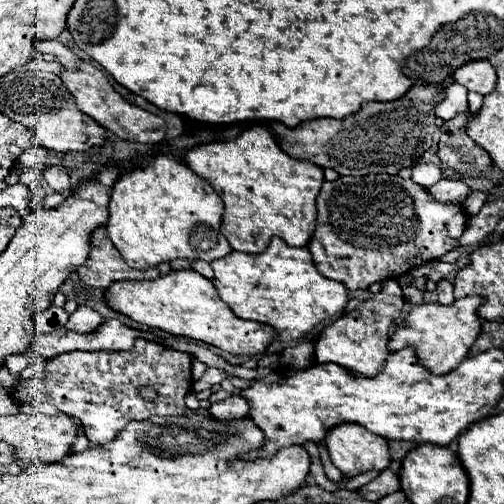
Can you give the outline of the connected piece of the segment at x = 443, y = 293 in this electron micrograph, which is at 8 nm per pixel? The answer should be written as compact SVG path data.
M442 279L442 281L438 281L436 285L438 285L438 287L436 287L436 291L438 291L438 301L440 301L442 305L452 303L452 301L454 301L454 295L452 295L452 283L446 281L446 279Z

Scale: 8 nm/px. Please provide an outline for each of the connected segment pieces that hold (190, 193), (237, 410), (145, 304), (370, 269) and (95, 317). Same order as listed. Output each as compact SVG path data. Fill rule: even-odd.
M158 155L148 167L124 173L112 191L108 237L134 269L148 269L172 259L216 261L232 247L220 233L222 201L216 191L172 155Z
M230 395L224 401L212 403L208 409L208 415L218 421L240 419L240 417L246 417L246 413L248 413L248 403L240 395Z
M192 269L170 271L152 281L116 281L104 291L104 301L112 311L122 313L136 323L170 335L196 339L234 355L260 355L276 339L276 333L266 325L236 317L228 305L220 301L216 287Z
M398 175L338 177L336 181L324 181L316 201L318 225L314 237L308 243L308 249L318 273L326 279L344 283L348 291L368 289L376 281L398 279L412 267L442 257L454 249L450 239L458 239L468 225L468 213L464 205L440 203L424 187Z
M80 305L80 307L70 315L66 327L68 327L70 331L76 331L76 333L94 333L94 331L102 325L102 321L104 321L104 317L102 317L98 311Z

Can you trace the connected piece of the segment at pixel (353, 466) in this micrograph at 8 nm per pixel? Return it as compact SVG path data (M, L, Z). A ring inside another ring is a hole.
M344 423L334 427L328 431L326 447L332 463L346 477L356 477L366 471L384 471L392 461L388 441L360 425Z

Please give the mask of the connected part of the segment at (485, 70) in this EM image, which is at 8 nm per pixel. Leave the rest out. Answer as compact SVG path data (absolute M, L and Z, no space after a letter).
M470 61L464 63L454 73L456 83L464 85L470 91L476 91L480 95L488 95L496 85L496 71L490 65L490 61Z

